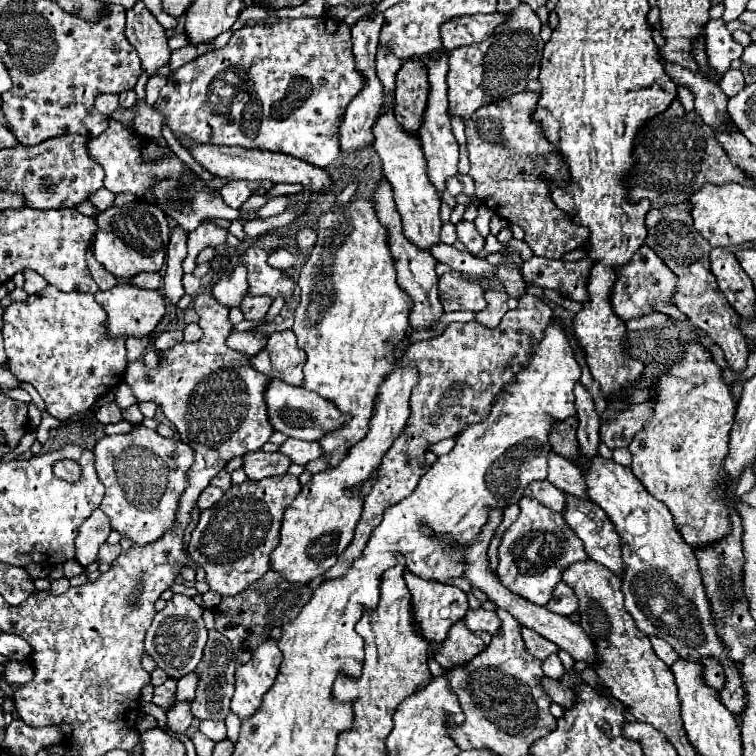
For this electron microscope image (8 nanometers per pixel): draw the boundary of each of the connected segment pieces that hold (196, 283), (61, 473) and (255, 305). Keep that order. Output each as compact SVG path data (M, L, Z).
M184 274L182 284L184 284L186 294L190 294L190 296L196 296L198 290L200 290L200 280L198 280L194 274Z
M58 460L54 464L54 472L60 480L65 480L70 483L77 482L81 476L80 465L73 460Z
M244 296L240 310L244 314L244 320L260 322L260 320L264 320L270 304L272 304L272 300L268 296Z

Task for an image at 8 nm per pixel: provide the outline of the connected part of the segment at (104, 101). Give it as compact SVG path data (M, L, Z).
M100 94L96 98L96 108L104 114L110 116L118 108L118 94Z

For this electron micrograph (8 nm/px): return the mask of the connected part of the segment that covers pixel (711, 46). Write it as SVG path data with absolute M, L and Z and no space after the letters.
M708 20L704 26L704 38L706 38L706 54L708 62L714 68L716 76L722 78L722 74L730 68L730 62L740 58L742 46L734 42L732 34L726 30L724 20Z

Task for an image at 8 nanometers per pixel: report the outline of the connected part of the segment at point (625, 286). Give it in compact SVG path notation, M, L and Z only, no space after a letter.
M644 244L634 256L632 260L618 268L618 280L614 284L612 290L612 308L614 312L622 318L622 320L632 320L632 318L642 318L646 314L652 314L652 306L656 302L668 302L672 304L672 294L676 290L676 274L672 274L672 270L668 270L668 266Z

